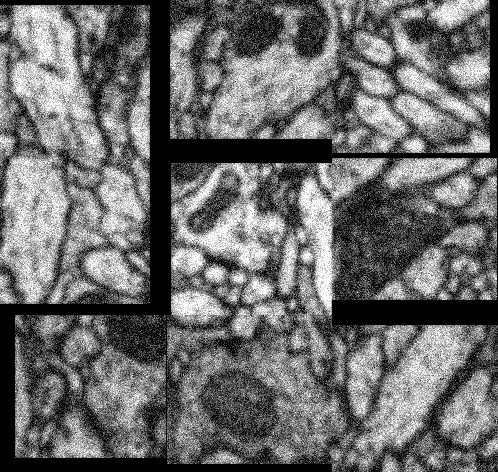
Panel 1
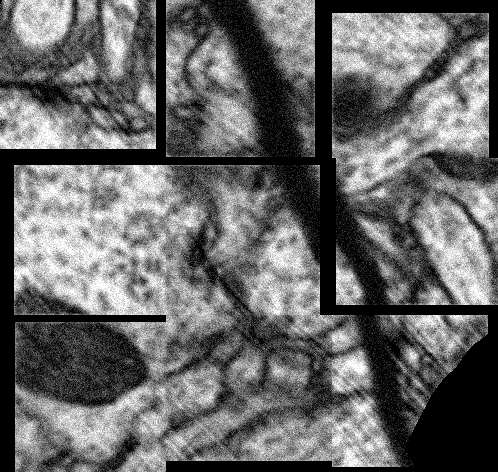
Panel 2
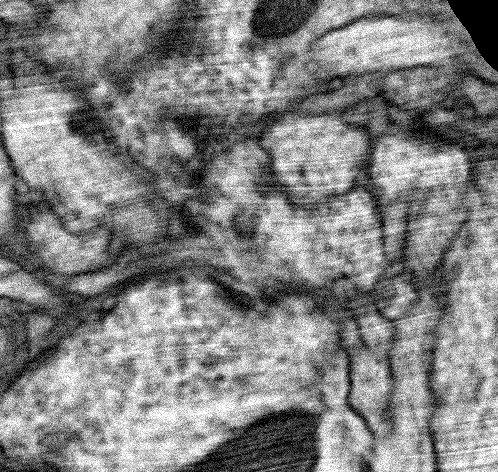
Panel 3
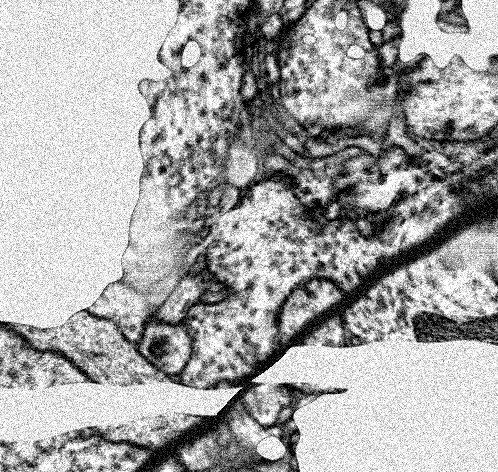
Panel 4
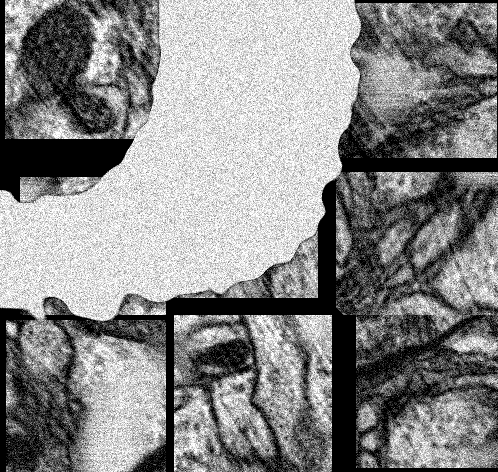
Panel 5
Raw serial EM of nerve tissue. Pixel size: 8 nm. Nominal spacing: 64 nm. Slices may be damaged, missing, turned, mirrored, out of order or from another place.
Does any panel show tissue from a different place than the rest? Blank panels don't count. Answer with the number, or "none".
1

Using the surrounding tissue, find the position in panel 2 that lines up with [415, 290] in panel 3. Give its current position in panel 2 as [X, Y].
[310, 381]

